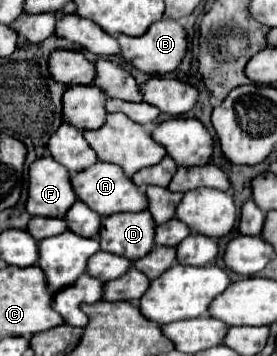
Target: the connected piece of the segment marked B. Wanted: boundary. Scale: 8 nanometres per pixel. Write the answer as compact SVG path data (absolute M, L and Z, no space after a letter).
M162 18L158 22L154 22L146 34L142 36L126 36L126 34L120 34L118 36L118 42L122 46L122 56L134 66L138 68L140 72L146 72L150 76L164 76L164 74L170 74L174 72L180 62L184 60L186 56L186 50L188 50L188 42L186 42L186 30L176 22L176 20L170 20L170 18Z

